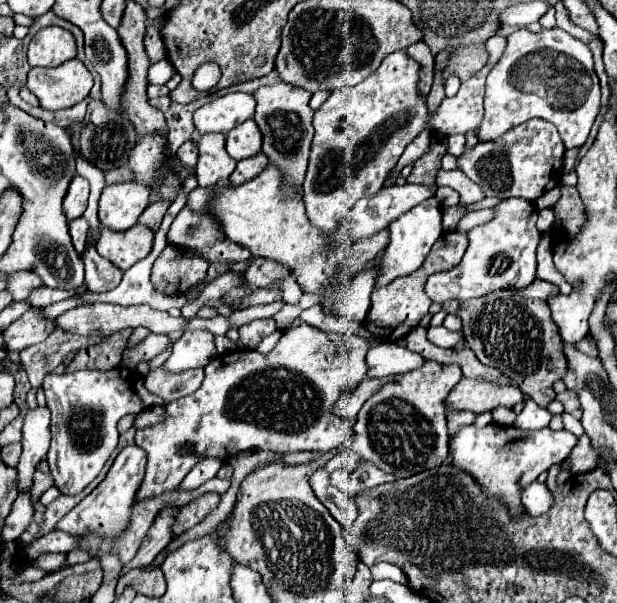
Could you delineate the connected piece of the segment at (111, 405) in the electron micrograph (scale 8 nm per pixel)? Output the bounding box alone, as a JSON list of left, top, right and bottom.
[43,368,163,494]

